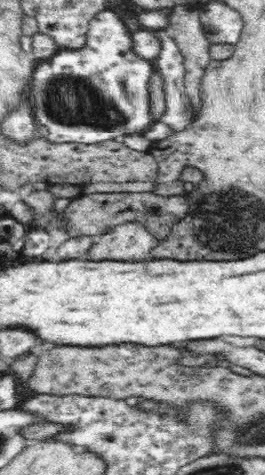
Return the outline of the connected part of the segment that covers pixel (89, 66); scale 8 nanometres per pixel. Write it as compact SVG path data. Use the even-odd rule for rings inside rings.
M87 35L81 49L60 49L48 63L37 62L29 84L29 98L38 125L48 127L48 141L63 144L99 144L122 136L143 135L152 127L150 91L148 83L156 72L154 61L136 54L133 39L128 35Z

